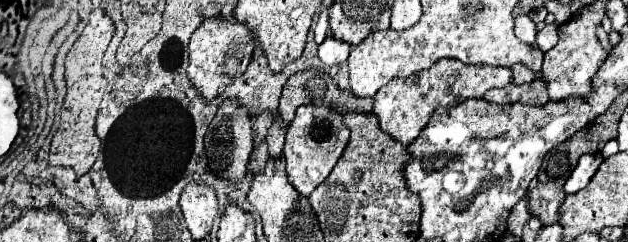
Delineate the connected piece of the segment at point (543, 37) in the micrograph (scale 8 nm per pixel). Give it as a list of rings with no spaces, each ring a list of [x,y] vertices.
[[[553,24],[553,26],[545,26],[543,30],[539,30],[535,42],[537,42],[537,46],[539,46],[541,52],[551,50],[557,44],[557,26]]]

